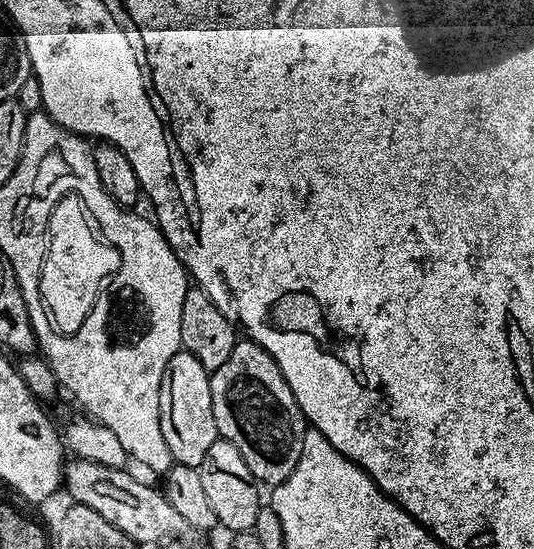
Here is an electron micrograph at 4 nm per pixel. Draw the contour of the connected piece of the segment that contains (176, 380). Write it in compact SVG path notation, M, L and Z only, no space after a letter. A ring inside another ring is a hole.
M183 348L174 355L170 364L166 364L166 372L162 376L160 423L173 463L181 466L199 468L202 460L206 460L210 444L214 444L218 437L210 400L210 371L202 368L202 364L198 364L198 360L194 360L194 356L190 356L190 352Z

